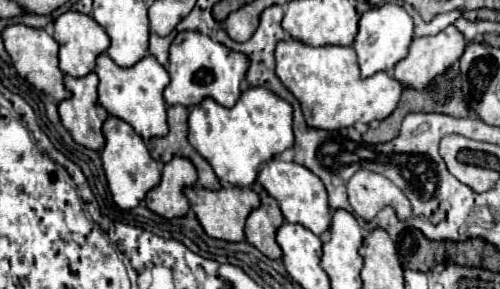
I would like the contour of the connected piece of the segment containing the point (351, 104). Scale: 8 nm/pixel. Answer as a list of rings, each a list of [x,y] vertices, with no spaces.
[[[291,38],[287,42],[277,44],[275,60],[277,60],[277,68],[275,68],[277,78],[299,100],[307,126],[317,128],[317,130],[341,130],[341,128],[355,126],[357,122],[371,124],[375,120],[385,120],[395,110],[399,96],[403,92],[403,84],[399,84],[387,72],[377,72],[371,78],[361,78],[355,50],[349,46],[319,46],[319,48],[315,48],[315,46],[307,46],[303,42]]]

